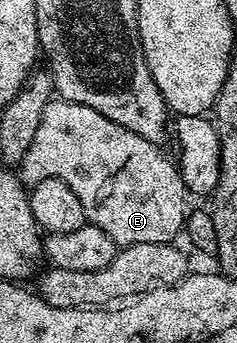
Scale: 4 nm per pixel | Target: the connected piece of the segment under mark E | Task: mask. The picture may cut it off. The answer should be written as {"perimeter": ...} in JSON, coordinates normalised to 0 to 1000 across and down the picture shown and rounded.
{"perimeter":[[[215,292],[194,303],[190,324],[177,327],[173,359],[160,364],[160,385],[143,394],[139,417],[127,420],[97,472],[76,484],[76,516],[101,534],[105,545],[118,548],[148,542],[152,534],[198,519],[241,519],[278,536],[295,536],[295,551],[312,557],[312,571],[329,571],[329,583],[346,583],[346,606],[363,618],[371,647],[384,656],[430,665],[430,676],[447,676],[447,688],[464,688],[464,700],[481,700],[494,720],[519,723],[527,717],[561,717],[565,711],[722,708],[730,700],[743,700],[755,682],[764,691],[768,673],[785,659],[785,609],[776,612],[785,557],[768,536],[755,481],[730,464],[722,472],[675,434],[679,429],[662,417],[616,408],[565,385],[549,385],[549,373],[515,373],[515,362],[481,362],[481,350],[447,350],[447,338],[430,338],[430,327],[397,327],[397,315],[363,315],[363,303]]]}

